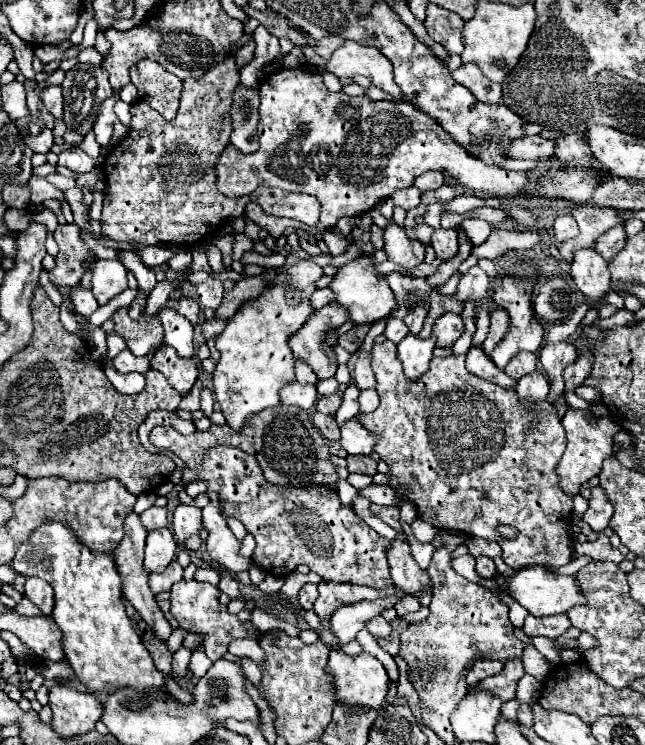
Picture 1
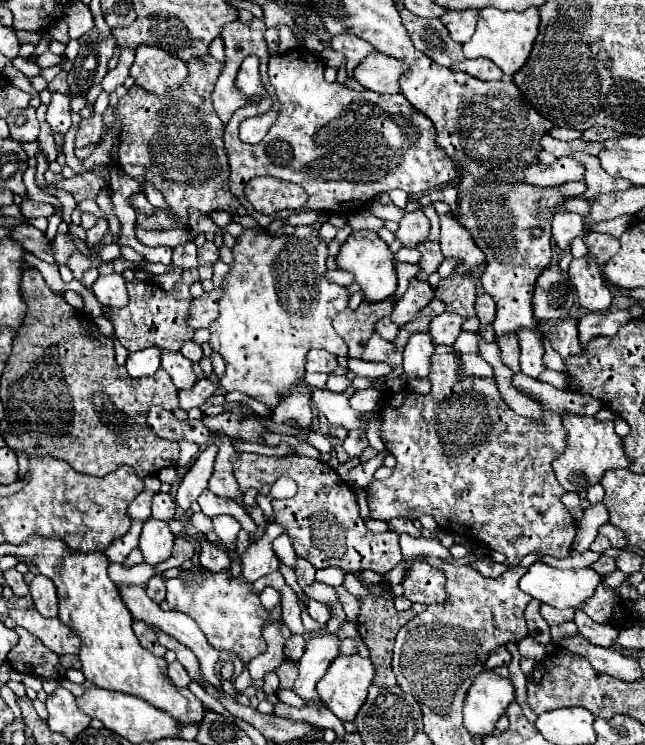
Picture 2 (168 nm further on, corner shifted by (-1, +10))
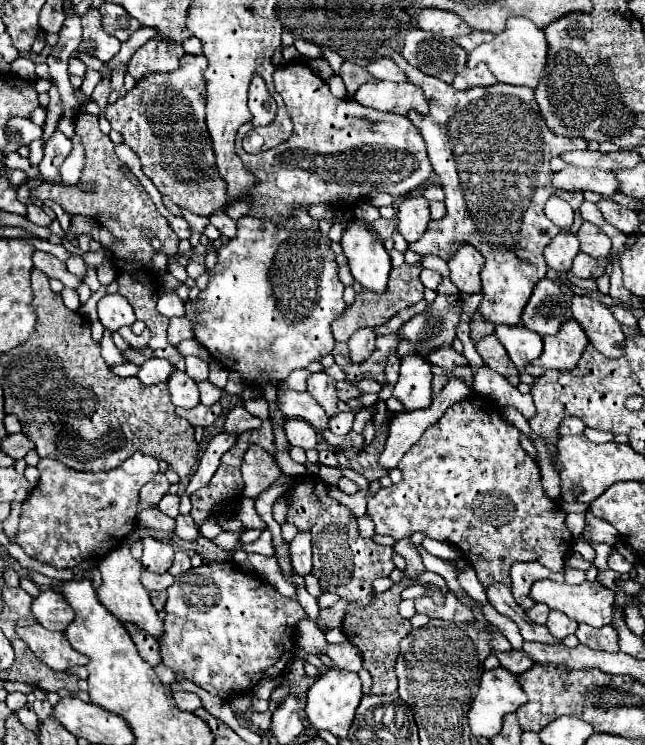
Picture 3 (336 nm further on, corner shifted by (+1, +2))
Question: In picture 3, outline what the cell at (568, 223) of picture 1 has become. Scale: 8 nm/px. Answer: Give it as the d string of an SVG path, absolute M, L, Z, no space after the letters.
M559 232L555 240L545 248L545 262L547 268L553 268L555 272L569 272L573 258L579 252L579 240L575 234Z

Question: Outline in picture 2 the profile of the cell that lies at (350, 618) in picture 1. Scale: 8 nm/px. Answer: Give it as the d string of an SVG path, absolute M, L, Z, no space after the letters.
M343 622L337 632L321 632L307 640L305 652L301 656L301 674L293 690L303 700L317 700L315 684L325 674L329 664L339 656L339 646L345 638L357 636L357 622Z

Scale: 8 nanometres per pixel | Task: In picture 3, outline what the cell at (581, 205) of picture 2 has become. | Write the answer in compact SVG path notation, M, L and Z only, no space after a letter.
M583 222L579 232L577 232L577 238L579 238L579 244L581 244L581 252L585 252L593 258L605 258L611 250L609 236L601 234L595 224Z

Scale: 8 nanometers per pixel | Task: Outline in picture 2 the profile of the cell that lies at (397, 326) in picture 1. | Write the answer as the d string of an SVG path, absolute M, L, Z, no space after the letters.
M389 316L383 318L383 320L379 320L377 326L375 326L377 334L381 334L381 338L385 338L385 340L395 340L397 334L399 334L399 328L401 326L397 326Z

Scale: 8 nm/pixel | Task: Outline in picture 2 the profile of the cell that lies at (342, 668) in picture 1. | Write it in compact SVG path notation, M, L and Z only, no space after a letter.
M359 654L337 656L337 660L333 660L333 664L329 666L327 674L317 682L317 694L327 704L327 708L333 714L337 714L343 722L353 722L357 710L367 698L367 688L371 686L373 676L375 676L375 666L371 658L363 658Z

